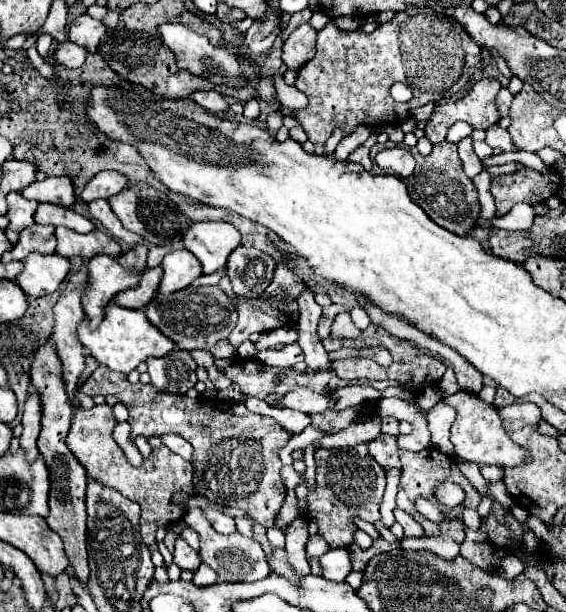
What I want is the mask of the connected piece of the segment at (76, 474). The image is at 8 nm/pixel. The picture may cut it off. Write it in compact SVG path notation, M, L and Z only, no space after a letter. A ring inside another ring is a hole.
M53 339L41 347L37 353L39 359L33 361L33 367L29 371L31 387L37 387L37 393L41 397L41 433L37 439L39 455L45 459L45 465L49 469L49 517L47 525L63 539L65 543L65 555L69 557L69 563L73 567L73 573L81 581L81 585L87 587L89 583L89 561L87 561L87 509L85 509L85 489L87 489L87 475L85 467L73 457L73 453L65 447L65 437L71 427L73 419L73 405L65 391L65 381L61 379L61 361L57 359L57 351L53 345Z

